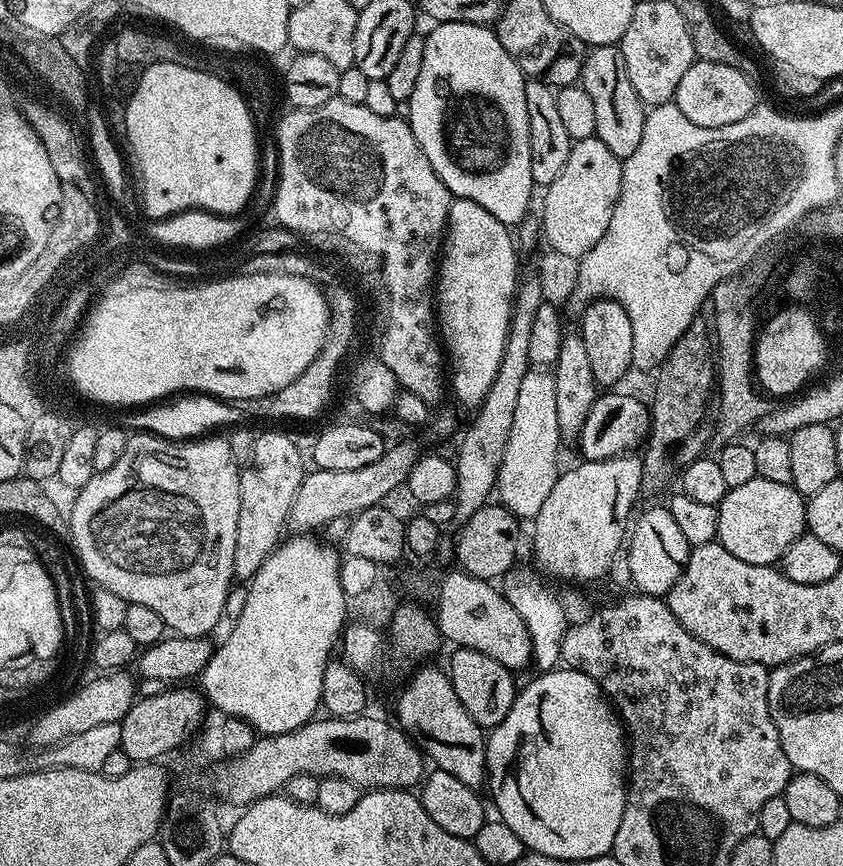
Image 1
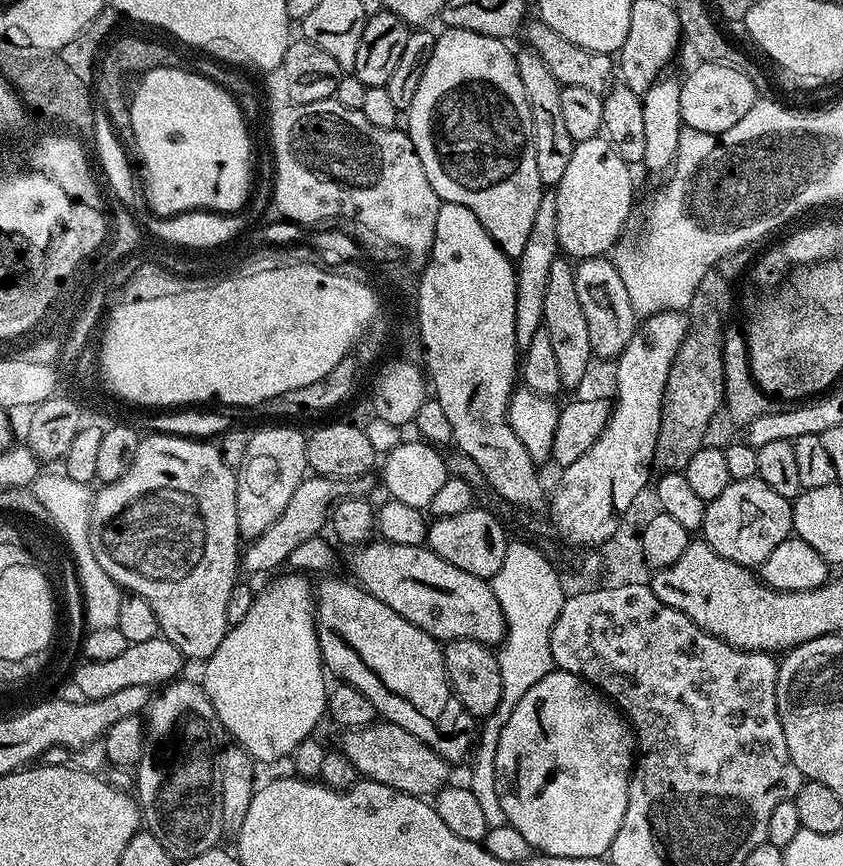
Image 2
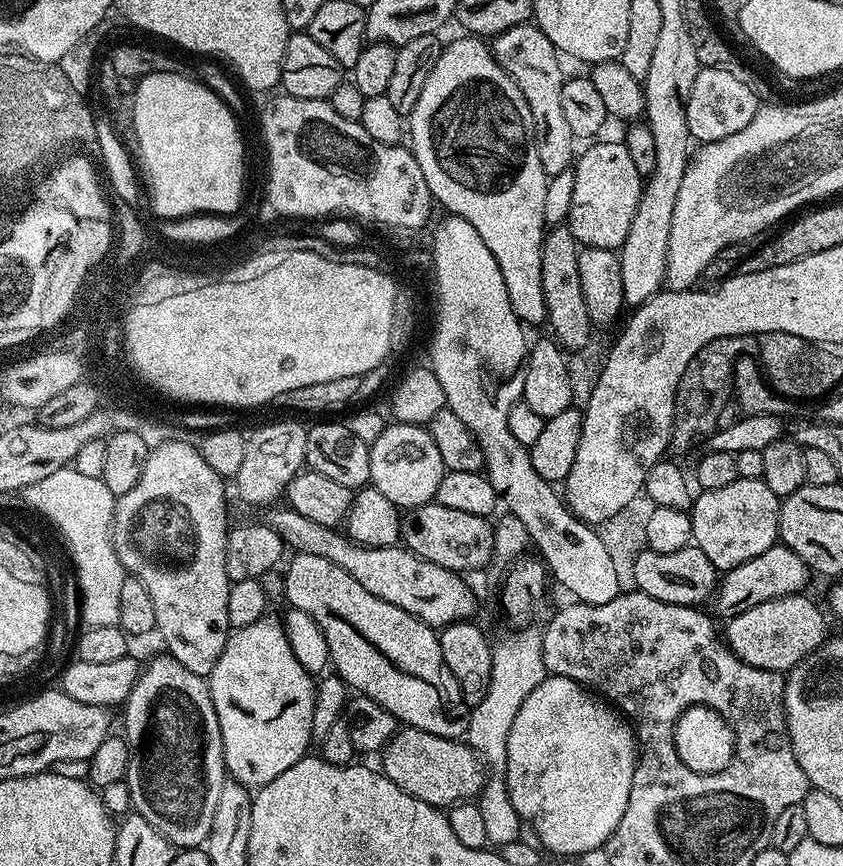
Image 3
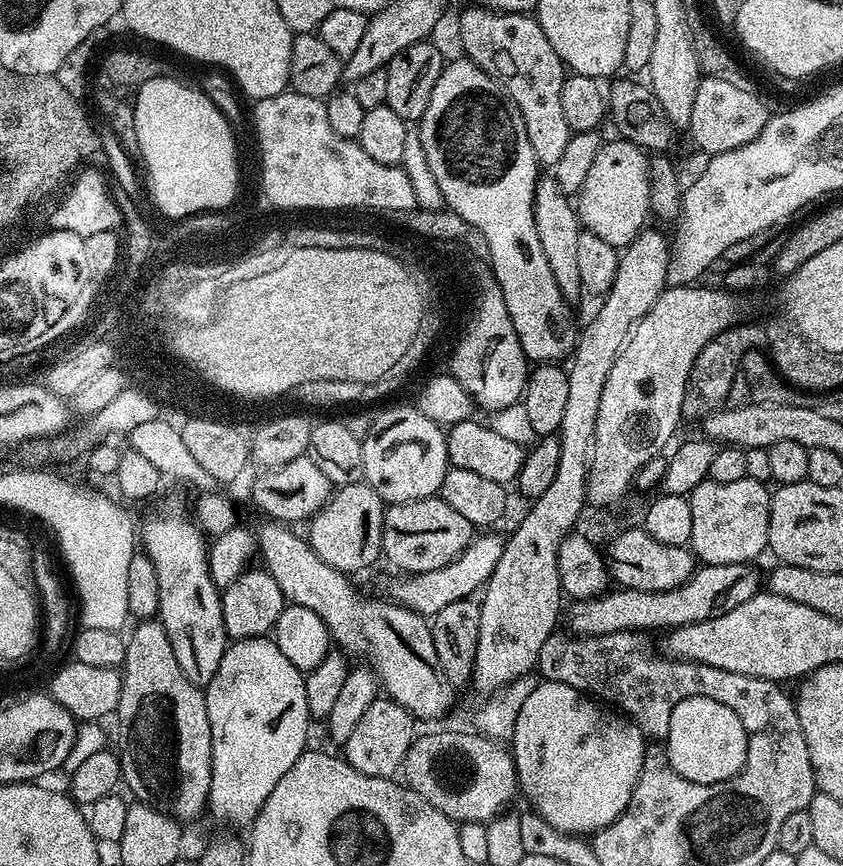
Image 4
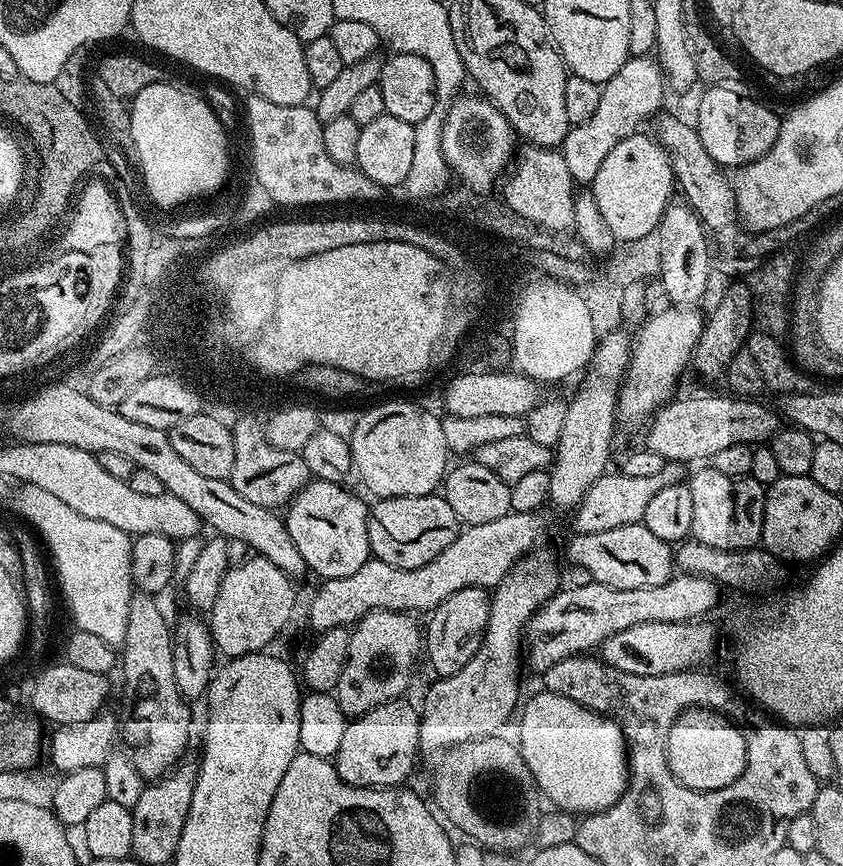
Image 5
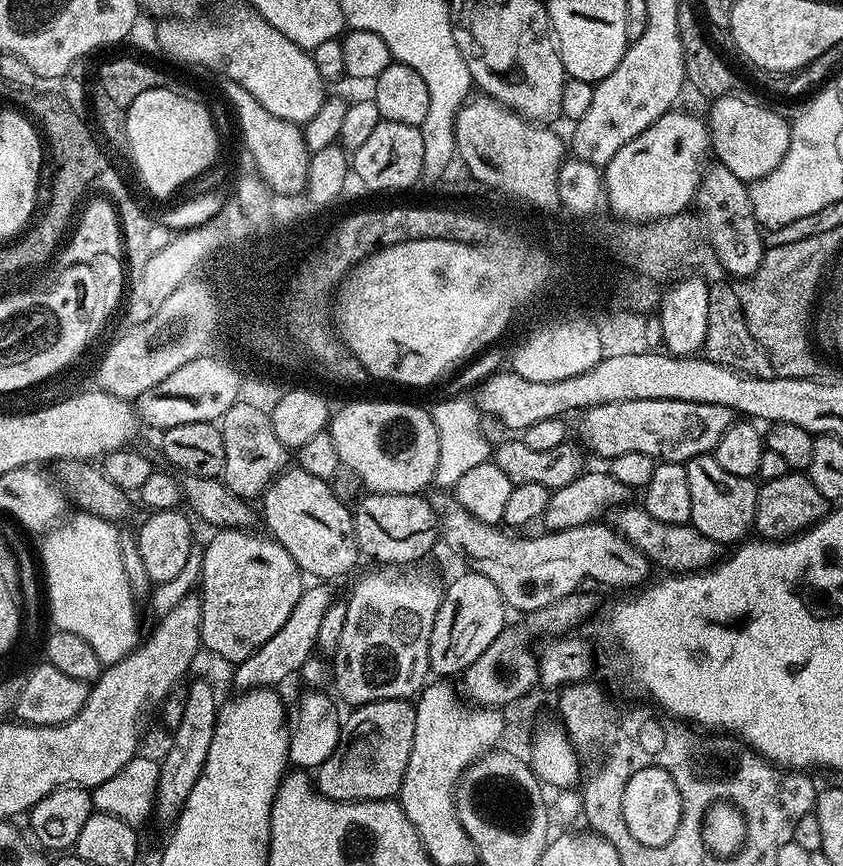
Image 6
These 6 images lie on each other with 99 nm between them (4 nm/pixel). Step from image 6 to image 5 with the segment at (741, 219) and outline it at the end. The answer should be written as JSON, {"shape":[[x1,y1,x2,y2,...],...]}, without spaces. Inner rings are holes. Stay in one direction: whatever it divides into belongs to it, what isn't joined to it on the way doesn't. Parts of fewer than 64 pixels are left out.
{"shape":[[667,110,661,111,650,121,651,135,668,152,671,160,672,175,677,187,682,190,681,195,698,213,701,223,711,233,724,232,736,223,735,187,726,178,725,169,706,154,706,146,702,146,702,138,698,138,695,127,676,116,671,116]]}

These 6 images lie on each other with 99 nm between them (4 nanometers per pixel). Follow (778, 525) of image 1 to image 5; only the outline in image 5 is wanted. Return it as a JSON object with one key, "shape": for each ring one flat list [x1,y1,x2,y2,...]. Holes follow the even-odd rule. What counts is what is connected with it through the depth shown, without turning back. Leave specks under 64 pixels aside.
{"shape":[[700,466,687,481,690,498,694,502,694,522,691,539,706,542,706,546,714,546,718,550,738,550,739,548,755,548,760,544,762,534,762,514,764,513,765,485,754,482,748,476,727,476,718,474,711,466]]}

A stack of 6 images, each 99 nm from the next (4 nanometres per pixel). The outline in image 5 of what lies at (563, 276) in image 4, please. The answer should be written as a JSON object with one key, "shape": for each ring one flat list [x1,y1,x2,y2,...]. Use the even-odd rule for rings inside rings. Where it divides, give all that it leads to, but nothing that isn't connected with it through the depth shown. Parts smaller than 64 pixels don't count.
{"shape":[[535,146,521,147,503,180,502,200,511,210,530,219,532,223,543,225,546,230,568,234,575,229,574,202,577,195,572,192,574,181,566,167,563,151]]}

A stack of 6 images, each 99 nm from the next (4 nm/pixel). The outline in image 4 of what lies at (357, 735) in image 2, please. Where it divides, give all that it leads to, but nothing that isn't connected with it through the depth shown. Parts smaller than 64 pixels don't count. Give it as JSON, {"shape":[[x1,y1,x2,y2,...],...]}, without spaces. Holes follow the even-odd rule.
{"shape":[[476,730,469,731,417,735,404,759,402,780,426,798,434,810,442,810,442,814,451,820,488,824,518,796,516,764,512,761,511,751,503,743]]}

